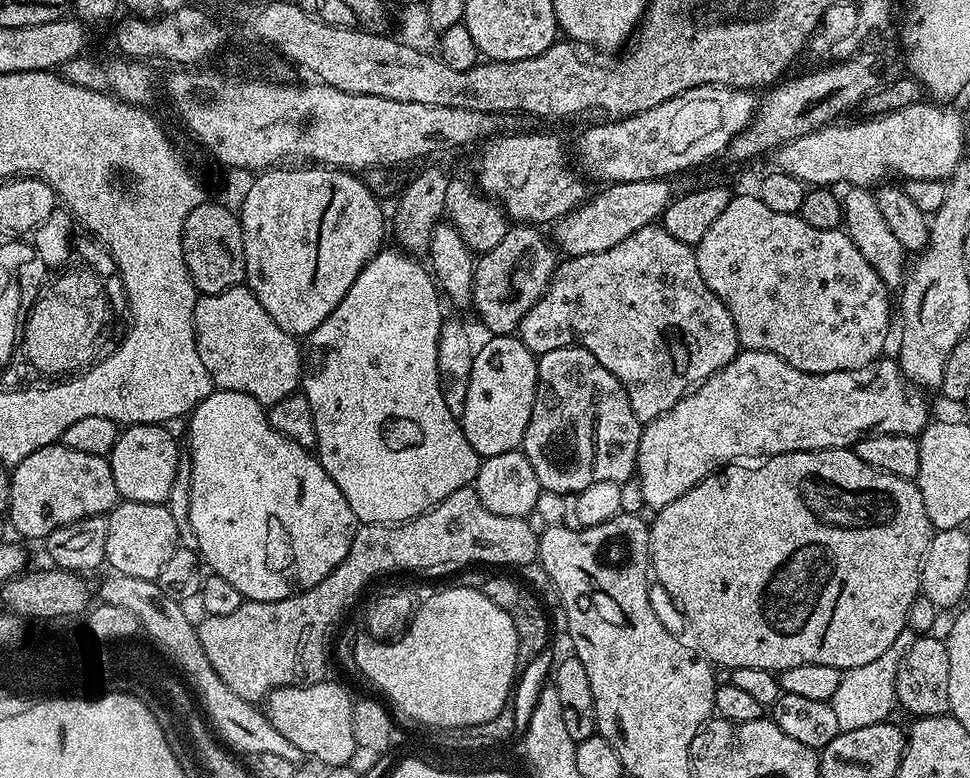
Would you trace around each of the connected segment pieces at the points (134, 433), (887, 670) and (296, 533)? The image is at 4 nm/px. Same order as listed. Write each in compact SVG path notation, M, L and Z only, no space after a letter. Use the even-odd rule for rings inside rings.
M130 424L121 431L108 461L114 474L114 486L118 486L118 494L124 500L151 504L167 501L182 449L168 430L163 424Z
M905 630L890 642L890 647L874 662L866 662L866 666L847 669L841 675L838 682L838 690L834 690L834 698L830 701L834 714L838 718L838 726L841 732L846 730L859 730L862 726L874 726L883 724L889 719L892 708L897 707L896 702L896 675L898 674L898 662L902 662L902 654L910 650L913 633Z
M214 390L196 408L192 409L188 424L188 442L186 449L193 458L193 485L190 486L190 523L194 526L194 535L198 538L198 552L203 563L211 569L213 573L226 582L231 582L238 589L238 594L242 594L245 600L257 600L258 602L278 602L282 598L296 596L303 589L318 586L326 574L330 574L346 558L350 550L350 542L354 538L358 521L356 515L350 510L342 490L326 474L326 470L321 466L319 459L309 449L303 448L298 442L278 434L268 421L268 413L265 405L259 404L250 394L241 392L225 392Z

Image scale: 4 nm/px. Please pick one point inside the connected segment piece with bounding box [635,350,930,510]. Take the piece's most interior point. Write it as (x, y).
(758, 405)

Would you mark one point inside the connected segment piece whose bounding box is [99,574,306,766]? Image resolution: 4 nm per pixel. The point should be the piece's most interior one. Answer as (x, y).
(240, 726)

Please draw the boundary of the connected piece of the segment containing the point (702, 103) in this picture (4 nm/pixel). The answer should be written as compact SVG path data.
M725 84L691 88L650 110L612 118L586 129L576 144L579 167L585 177L593 176L608 184L672 178L675 172L696 168L719 152L727 153L732 139L752 121L757 111L757 93L747 88L727 88Z

